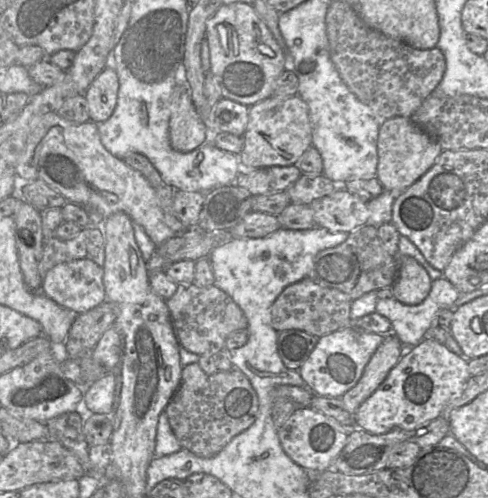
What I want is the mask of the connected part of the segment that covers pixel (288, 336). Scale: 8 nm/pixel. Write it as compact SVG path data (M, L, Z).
M301 330L279 331L277 351L285 367L299 370L316 346L318 339Z

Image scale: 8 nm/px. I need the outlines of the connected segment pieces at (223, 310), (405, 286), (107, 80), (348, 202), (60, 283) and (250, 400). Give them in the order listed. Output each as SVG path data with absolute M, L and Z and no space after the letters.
M193 283L178 284L176 292L166 300L166 304L169 309L173 330L180 347L199 356L214 355L220 352L225 349L225 342L232 333L247 329L248 321L241 308L227 293L215 285L199 287Z
M399 255L398 277L392 286L393 298L405 305L418 305L429 295L432 281L415 259Z
M105 68L85 91L90 121L102 123L113 114L118 98L119 80L113 68Z
M343 187L315 199L309 206L313 211L315 225L331 232L350 233L366 225L369 219L367 202Z
M88 257L60 263L44 274L41 292L60 306L85 313L106 301L103 276L103 267Z
M198 363L182 368L180 385L165 408L170 427L182 448L196 456L218 454L233 437L256 420L259 400L248 377L239 369L206 374Z

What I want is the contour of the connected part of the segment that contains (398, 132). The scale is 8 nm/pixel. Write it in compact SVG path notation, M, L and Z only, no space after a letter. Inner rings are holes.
M393 117L381 123L378 141L376 178L384 190L402 193L419 180L435 163L443 149L439 143L418 127L410 117Z

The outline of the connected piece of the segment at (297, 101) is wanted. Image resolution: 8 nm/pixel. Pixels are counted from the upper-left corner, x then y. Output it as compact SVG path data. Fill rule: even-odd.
M297 94L287 97L269 97L261 100L251 106L249 106L248 124L243 134L244 147L239 153L240 164L242 168L264 168L270 166L290 166L294 165L299 157L306 151L306 149L312 146L312 124L310 120L309 107L307 103Z

